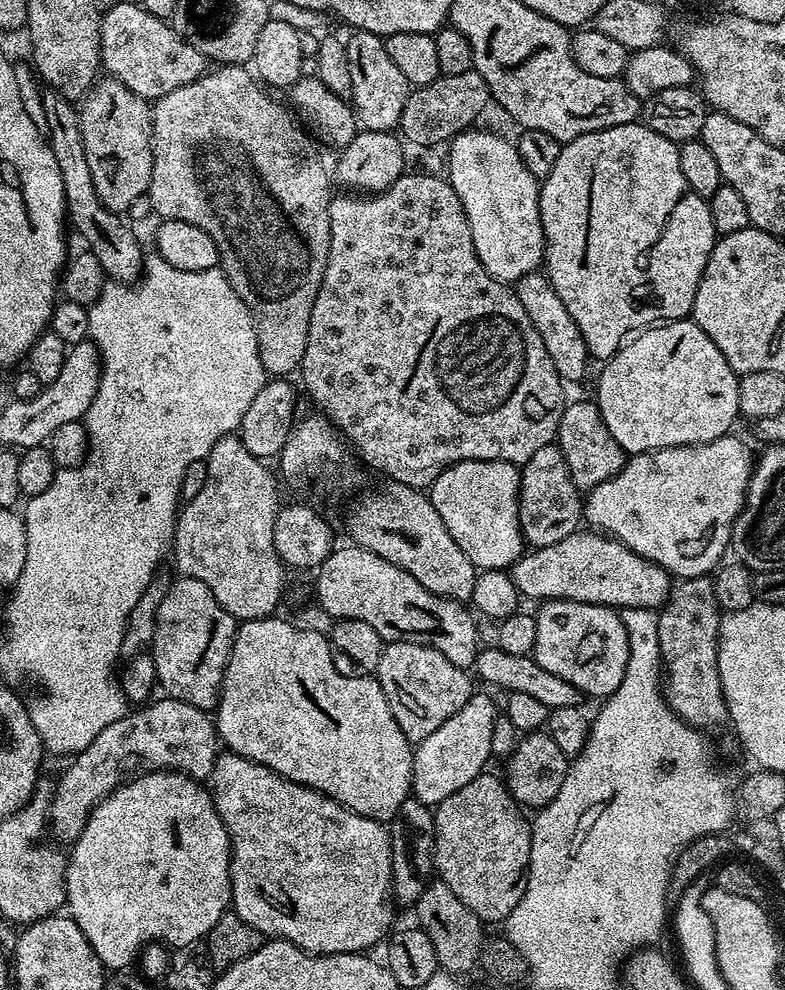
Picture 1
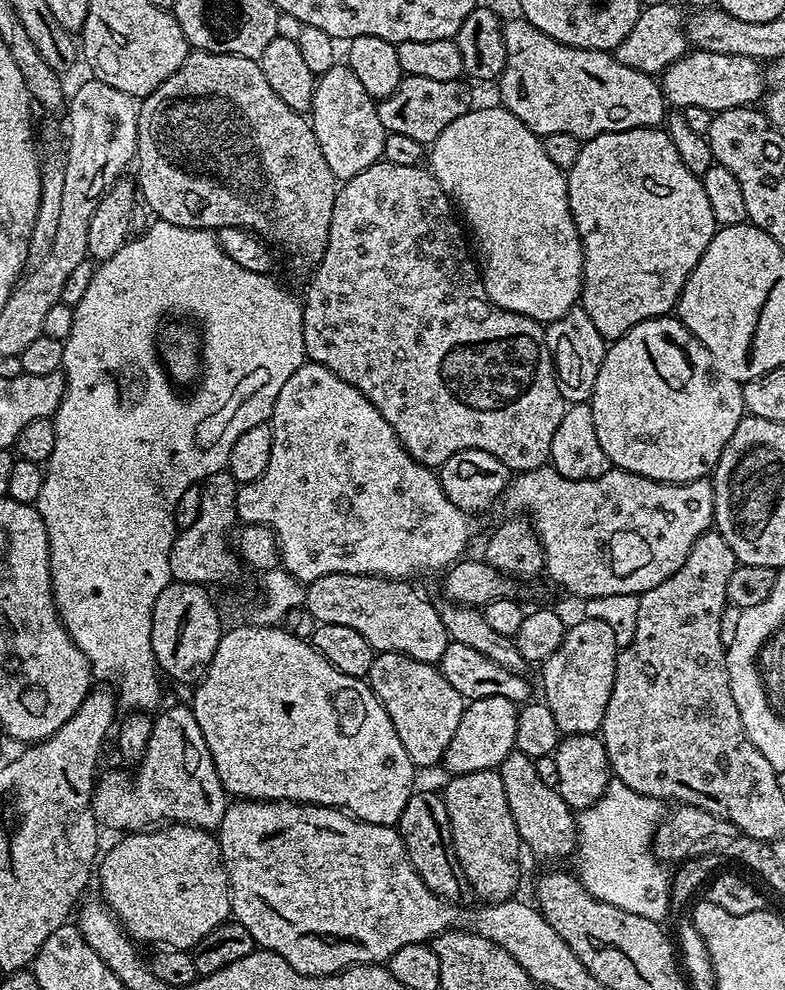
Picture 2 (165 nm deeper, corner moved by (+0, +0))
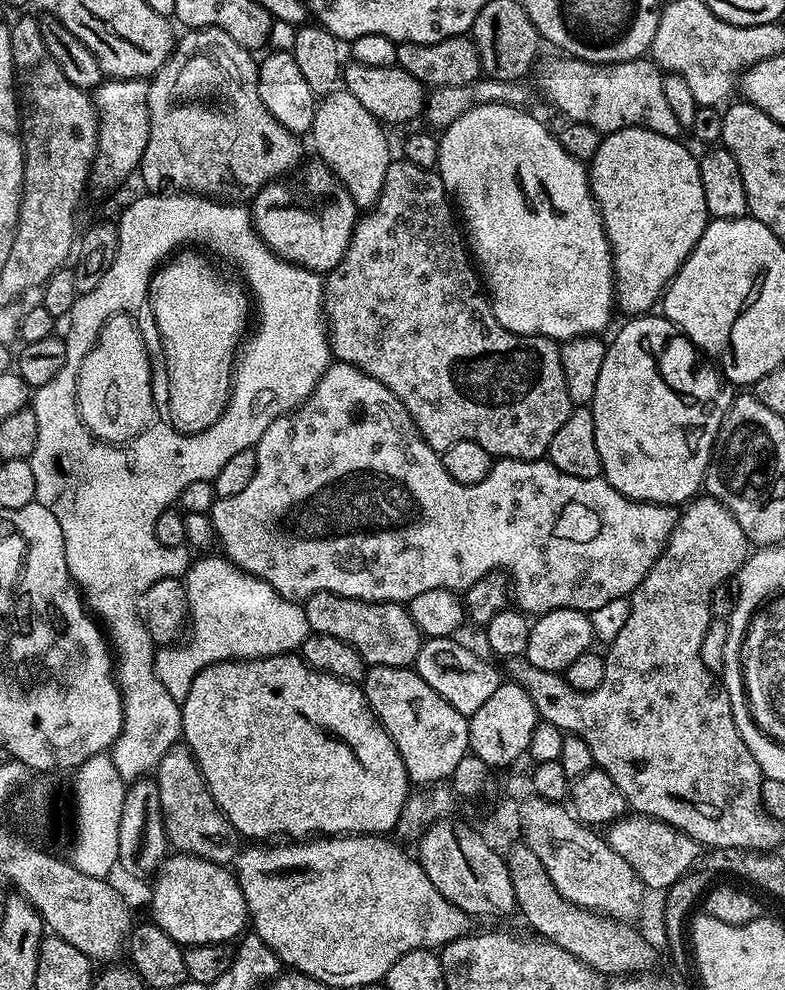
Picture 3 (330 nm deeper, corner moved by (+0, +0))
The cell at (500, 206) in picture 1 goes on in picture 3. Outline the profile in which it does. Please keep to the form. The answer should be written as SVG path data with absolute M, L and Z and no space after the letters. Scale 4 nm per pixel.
M483 104L483 105L482 105L482 106L478 106L478 107L477 107L477 108L472 108L472 109L471 109L471 110L469 110L469 112L467 112L467 113L466 113L466 114L462 114L462 118L458 118L458 119L457 119L457 120L456 120L456 121L454 121L454 123L452 123L452 124L451 124L451 126L449 126L449 127L448 127L448 128L446 128L446 129L443 129L443 132L442 132L442 135L441 135L441 136L440 136L440 137L439 137L439 142L440 142L440 153L439 153L439 154L438 154L438 171L439 171L439 173L440 173L440 177L441 177L441 178L442 178L442 182L443 182L443 183L444 183L444 189L445 189L445 190L446 190L446 191L448 191L448 194L449 194L449 197L451 197L451 199L452 199L452 200L453 200L453 201L454 201L454 204L455 204L455 207L456 207L456 208L457 208L457 209L458 209L458 212L459 212L459 215L460 215L460 216L461 216L461 217L462 217L462 220L463 220L463 216L462 216L462 215L464 215L464 220L465 220L465 222L466 222L466 223L468 223L468 232L467 232L467 228L466 228L466 240L467 240L467 243L468 243L468 244L469 244L469 245L470 245L470 256L471 256L471 259L472 259L472 260L473 260L473 261L474 261L474 264L475 264L475 267L476 267L476 268L477 268L477 269L478 269L478 272L479 272L479 275L480 275L480 276L481 276L481 277L482 277L482 284L483 284L483 287L484 287L484 288L485 288L485 289L486 289L486 295L487 295L487 297L488 297L488 299L489 299L489 301L490 301L490 303L491 303L491 305L492 305L492 313L493 313L493 314L494 314L494 318L498 318L498 322L502 322L502 326L506 326L506 330L510 330L510 331L511 331L511 332L513 332L513 333L514 333L514 334L518 334L518 335L519 335L519 336L544 336L544 337L546 337L546 338L547 338L547 340L555 340L555 341L557 341L557 342L565 342L565 341L569 341L569 340L572 340L572 339L574 339L574 338L576 338L576 337L595 337L595 336L596 336L596 335L597 335L597 334L600 334L600 333L602 333L602 332L600 332L600 331L602 331L602 330L603 330L603 328L604 328L604 327L606 327L606 326L607 326L607 324L608 324L608 323L610 323L610 322L611 322L611 320L612 320L612 307L613 307L613 308L614 308L614 309L615 309L615 308L616 308L616 307L617 307L617 304L618 304L618 303L617 303L617 288L616 288L616 271L615 271L615 269L614 269L614 268L613 268L613 256L612 256L612 247L611 247L611 245L609 245L609 244L608 244L608 235L607 235L607 234L606 234L606 230L605 230L605 229L604 229L604 220L603 220L603 218L601 218L601 216L600 216L600 206L599 206L599 204L597 204L597 203L596 203L596 199L595 199L595 197L593 197L593 196L592 196L592 183L590 183L590 182L589 182L589 181L588 181L588 170L587 170L587 167L586 167L586 164L585 164L585 161L582 161L582 160L575 160L575 158L573 158L573 157L572 157L572 156L571 156L571 155L570 155L570 154L566 154L566 150L562 150L562 146L561 146L561 145L560 145L560 138L559 138L559 135L557 135L557 133L556 133L556 132L555 132L555 131L553 131L553 129L552 129L552 132L551 132L551 130L550 130L550 129L548 129L548 128L547 128L547 126L546 126L546 125L544 125L544 124L543 124L543 122L542 122L542 121L540 121L540 120L539 120L539 118L538 118L538 117L536 117L536 116L531 116L531 114L530 114L530 113L528 113L528 112L524 112L524 111L528 111L528 110L525 110L525 109L524 109L524 108L523 108L523 107L519 107L519 108L511 108L511 106L509 106L509 104Z

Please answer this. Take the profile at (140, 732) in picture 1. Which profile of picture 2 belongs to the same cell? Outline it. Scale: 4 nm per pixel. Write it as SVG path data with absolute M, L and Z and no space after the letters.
M187 703L176 704L168 708L152 722L150 742L144 751L144 757L138 761L136 781L131 784L124 772L112 772L109 776L101 775L92 791L92 813L96 815L97 825L108 828L128 828L129 833L151 829L153 826L168 824L189 824L195 828L219 829L222 818L226 814L230 797L224 791L218 778L218 770L214 766L214 758L210 754L210 746L206 746L206 738L202 738L202 726L198 726L198 718L194 718L191 707Z

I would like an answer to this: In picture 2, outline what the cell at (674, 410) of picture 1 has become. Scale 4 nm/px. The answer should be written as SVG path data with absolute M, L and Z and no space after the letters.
M671 315L658 316L655 320L644 320L624 336L619 336L616 340L611 341L607 345L607 352L602 360L601 370L598 371L598 378L590 399L594 414L594 430L598 430L598 442L602 445L602 450L606 450L609 465L612 468L620 468L624 472L633 472L639 476L667 484L685 484L705 479L715 468L726 442L730 442L730 434L734 434L734 430L738 430L738 422L746 414L741 381L731 380L729 376L723 374L712 376L712 372L714 373L714 365L708 353L705 352L704 345L679 318L673 318Z

